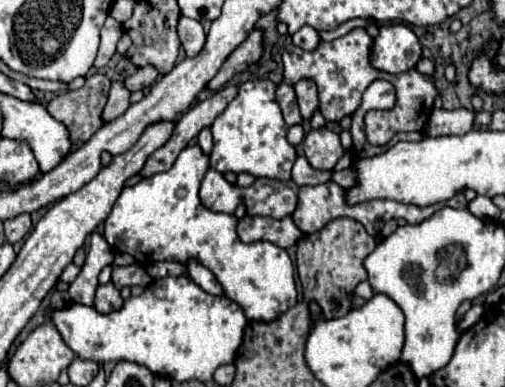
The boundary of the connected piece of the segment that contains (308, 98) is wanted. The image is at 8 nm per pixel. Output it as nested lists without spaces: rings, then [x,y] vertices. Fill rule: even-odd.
[[[301,79],[299,83],[295,83],[295,93],[297,93],[297,101],[299,101],[303,119],[309,119],[313,115],[313,111],[319,107],[317,85],[311,79]]]

